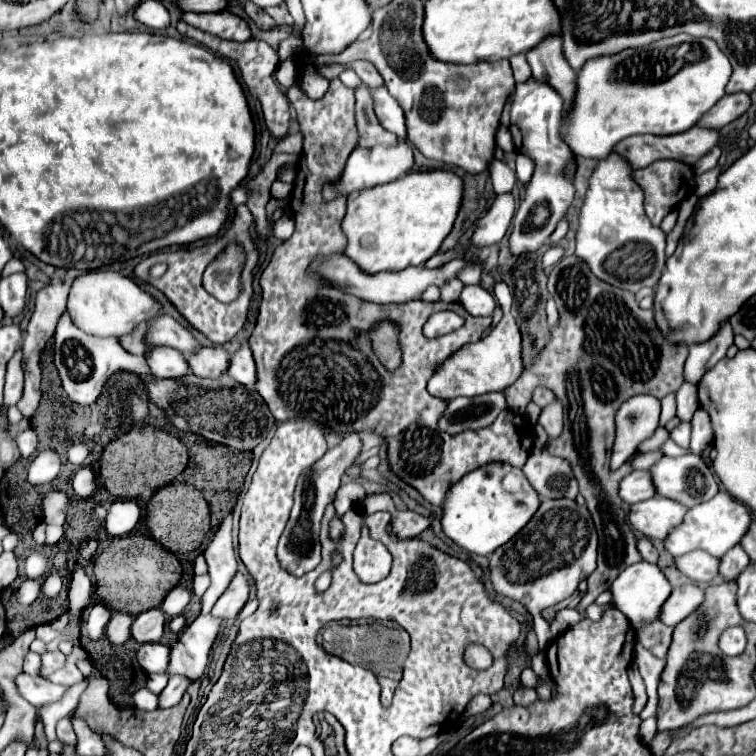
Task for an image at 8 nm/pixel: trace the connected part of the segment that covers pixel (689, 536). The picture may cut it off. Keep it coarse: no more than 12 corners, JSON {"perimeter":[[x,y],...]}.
{"perimeter":[[721,490],[663,540],[683,556],[721,558],[747,532],[747,506]]}

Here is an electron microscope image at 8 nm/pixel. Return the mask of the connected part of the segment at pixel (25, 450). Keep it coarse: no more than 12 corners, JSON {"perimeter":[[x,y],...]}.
{"perimeter":[[31,428],[19,432],[15,440],[21,458],[29,458],[37,448]]}

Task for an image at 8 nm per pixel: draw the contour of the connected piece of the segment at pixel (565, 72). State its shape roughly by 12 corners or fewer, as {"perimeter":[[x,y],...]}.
{"perimeter":[[547,36],[525,54],[537,80],[575,96],[575,72],[561,50],[561,36]]}

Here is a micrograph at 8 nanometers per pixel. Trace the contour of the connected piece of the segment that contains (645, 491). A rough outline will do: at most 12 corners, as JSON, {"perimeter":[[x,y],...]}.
{"perimeter":[[649,472],[619,482],[619,498],[635,504],[655,496]]}

